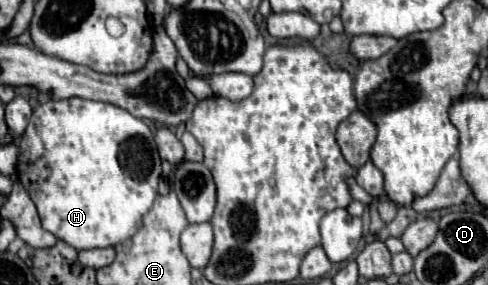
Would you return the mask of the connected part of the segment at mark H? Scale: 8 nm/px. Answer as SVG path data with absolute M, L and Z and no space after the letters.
M68 98L46 100L34 110L26 132L20 136L16 174L36 204L44 230L76 250L92 250L116 246L136 234L142 226L142 216L158 196L162 168L154 136L144 120L108 102Z

